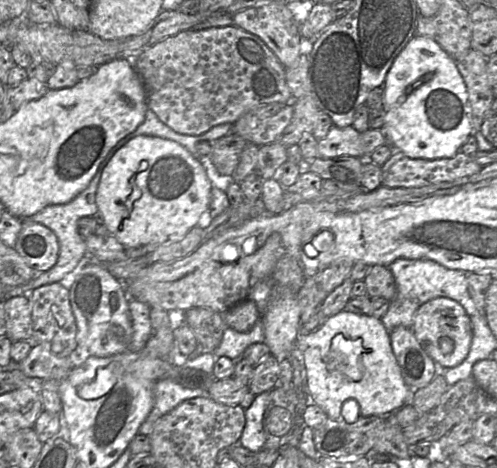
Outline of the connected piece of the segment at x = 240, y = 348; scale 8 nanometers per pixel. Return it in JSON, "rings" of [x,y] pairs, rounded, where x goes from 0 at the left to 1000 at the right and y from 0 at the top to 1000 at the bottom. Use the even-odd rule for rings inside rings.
{"rings":[[[523,679],[505,705],[497,709],[479,709],[457,699],[449,712],[449,722],[433,748],[435,763],[455,761],[471,771],[487,765],[495,744],[511,733],[531,731],[531,694]]]}

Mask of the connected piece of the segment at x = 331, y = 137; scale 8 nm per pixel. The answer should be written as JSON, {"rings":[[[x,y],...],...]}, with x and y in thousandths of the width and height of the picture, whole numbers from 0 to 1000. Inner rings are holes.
{"rings":[[[670,267],[660,286],[640,301],[638,323],[638,335],[650,340],[684,333],[740,338],[730,321],[724,284],[708,267],[688,274]]]}

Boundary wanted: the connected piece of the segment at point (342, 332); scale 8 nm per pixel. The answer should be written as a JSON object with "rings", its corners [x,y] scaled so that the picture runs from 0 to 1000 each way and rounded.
{"rings":[[[688,662],[688,665],[680,667],[678,671],[668,673],[662,679],[658,679],[636,705],[628,707],[626,712],[622,712],[622,714],[604,714],[602,712],[598,718],[598,724],[596,724],[596,741],[600,741],[612,754],[614,784],[616,784],[616,793],[618,793],[618,823],[620,823],[620,838],[622,838],[622,848],[626,853],[626,859],[644,868],[656,880],[656,885],[660,887],[660,891],[664,895],[678,897],[678,900],[690,897],[688,870],[690,870],[690,863],[700,855],[714,855],[718,859],[720,870],[722,870],[722,887],[726,887],[726,889],[740,891],[740,889],[759,889],[759,887],[773,887],[773,885],[791,885],[795,878],[809,872],[817,863],[817,850],[827,835],[839,835],[839,833],[827,833],[817,823],[817,818],[811,810],[809,797],[807,797],[807,788],[799,776],[799,769],[795,765],[795,759],[793,759],[789,741],[787,741],[785,714],[777,705],[767,682],[755,679],[751,675],[740,675],[740,673],[732,673],[732,671],[716,671],[716,669]]]}

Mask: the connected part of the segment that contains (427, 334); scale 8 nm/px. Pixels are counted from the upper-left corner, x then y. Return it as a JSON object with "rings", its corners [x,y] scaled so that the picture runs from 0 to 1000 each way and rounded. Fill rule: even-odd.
{"rings":[[[879,635],[853,647],[833,673],[829,707],[859,754],[887,784],[909,786],[940,763],[952,720],[944,673],[920,643],[899,635]]]}

